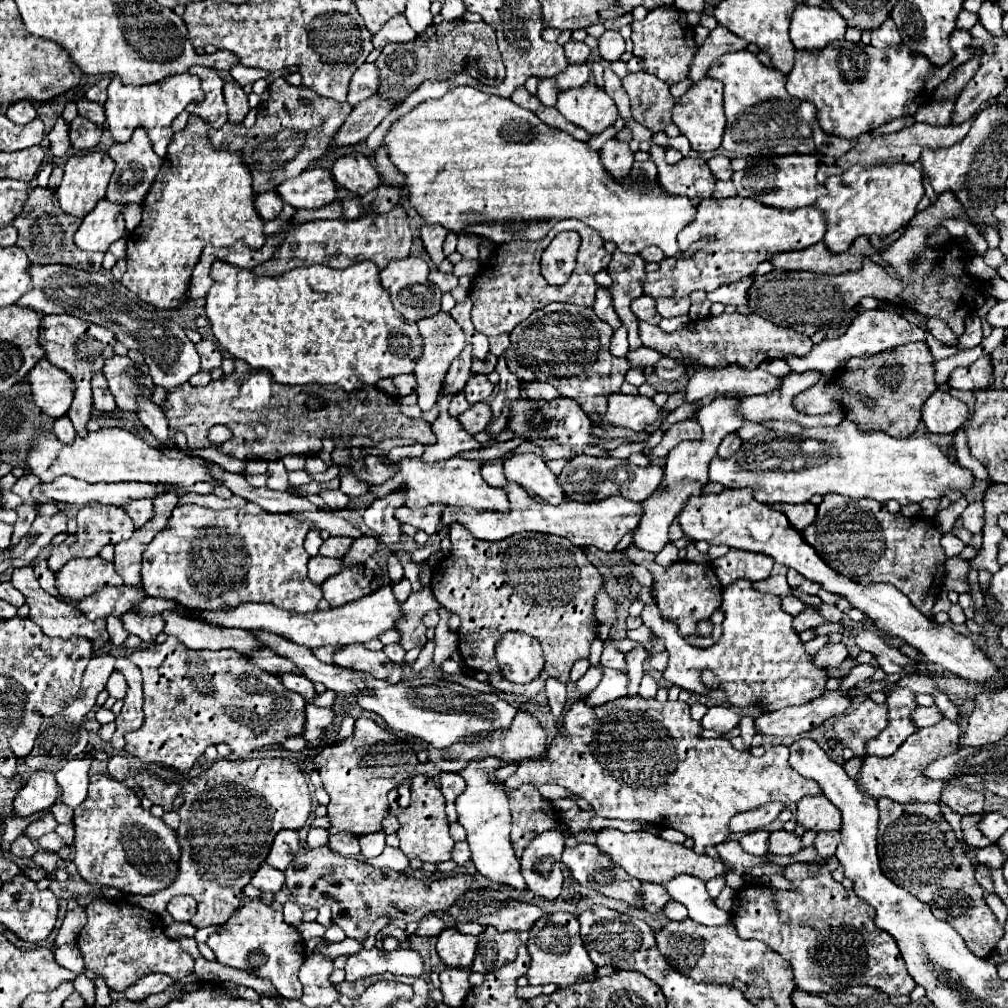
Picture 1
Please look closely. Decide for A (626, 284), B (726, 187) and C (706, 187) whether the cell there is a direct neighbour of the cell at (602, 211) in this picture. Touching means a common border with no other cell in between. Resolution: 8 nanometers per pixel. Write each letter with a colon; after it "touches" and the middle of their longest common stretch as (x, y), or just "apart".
A: touches (627, 253)
B: apart
C: touches (662, 186)

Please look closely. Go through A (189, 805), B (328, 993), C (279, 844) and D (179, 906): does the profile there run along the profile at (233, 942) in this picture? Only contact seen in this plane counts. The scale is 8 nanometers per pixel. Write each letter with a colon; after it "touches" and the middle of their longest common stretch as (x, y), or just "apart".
A: touches (230, 915)
B: touches (300, 979)
C: apart
D: apart

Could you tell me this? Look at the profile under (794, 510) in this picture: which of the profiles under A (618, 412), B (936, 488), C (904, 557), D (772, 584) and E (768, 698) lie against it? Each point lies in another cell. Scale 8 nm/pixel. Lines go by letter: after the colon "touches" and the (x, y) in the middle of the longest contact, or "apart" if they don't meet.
A: apart
B: touches (790, 502)
C: touches (813, 520)
D: apart
E: apart

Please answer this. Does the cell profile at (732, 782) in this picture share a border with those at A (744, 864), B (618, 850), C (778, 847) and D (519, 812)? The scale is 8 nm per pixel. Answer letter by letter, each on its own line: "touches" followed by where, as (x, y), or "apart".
A: touches (724, 841)
B: touches (697, 852)
C: apart
D: touches (523, 785)

